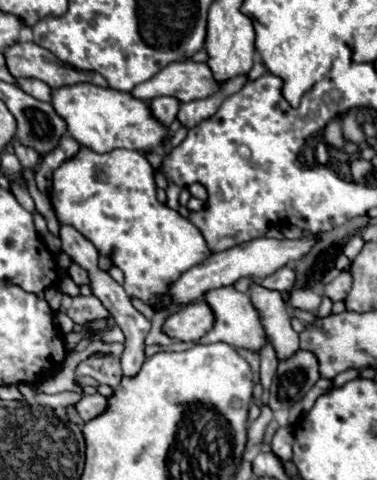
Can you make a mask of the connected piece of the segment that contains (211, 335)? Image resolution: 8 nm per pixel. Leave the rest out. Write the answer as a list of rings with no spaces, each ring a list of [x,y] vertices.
[[[226,285],[220,289],[206,291],[204,303],[214,313],[214,327],[200,339],[200,343],[222,341],[222,343],[228,343],[232,347],[244,347],[244,349],[252,349],[252,351],[260,351],[260,347],[266,343],[264,329],[260,325],[260,315],[258,315],[256,307],[252,305],[252,301],[246,293],[240,293],[232,285]]]

